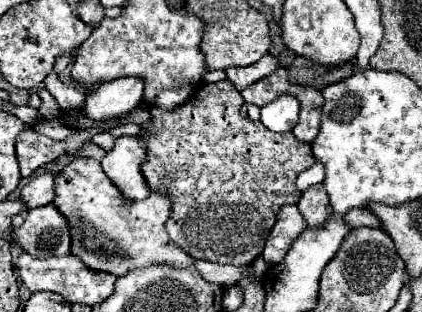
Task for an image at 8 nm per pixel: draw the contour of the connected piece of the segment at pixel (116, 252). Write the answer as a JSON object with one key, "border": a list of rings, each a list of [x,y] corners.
{"border":[[[74,159],[66,165],[56,177],[56,197],[52,205],[62,213],[68,221],[70,237],[72,237],[72,255],[76,255],[88,269],[112,273],[122,277],[128,271],[150,265],[172,265],[174,269],[184,269],[194,265],[200,277],[208,283],[216,283],[220,287],[236,285],[238,277],[248,275],[254,277],[252,267],[236,269],[234,265],[216,265],[200,259],[192,259],[180,247],[176,247],[166,233],[164,223],[170,219],[170,201],[152,193],[144,201],[126,199],[118,187],[106,177],[100,163],[96,159]]]}

